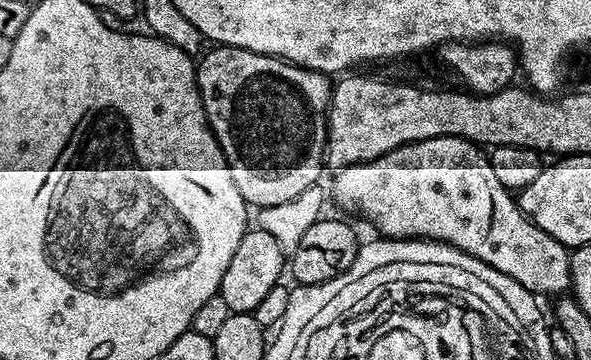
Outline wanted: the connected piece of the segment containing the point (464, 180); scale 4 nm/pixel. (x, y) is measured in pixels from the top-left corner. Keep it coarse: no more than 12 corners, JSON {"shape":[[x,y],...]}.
{"shape":[[456,136],[346,164],[331,192],[555,298],[571,252]]}

